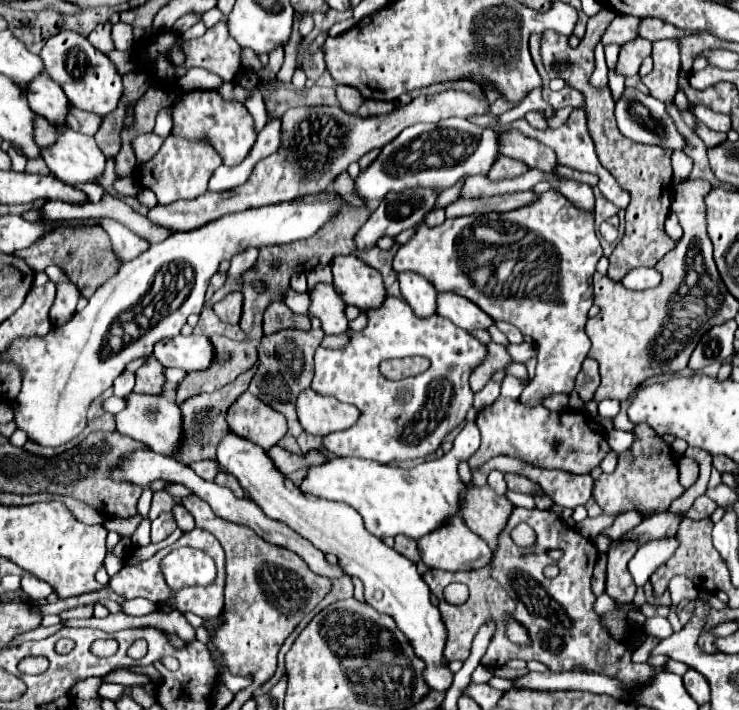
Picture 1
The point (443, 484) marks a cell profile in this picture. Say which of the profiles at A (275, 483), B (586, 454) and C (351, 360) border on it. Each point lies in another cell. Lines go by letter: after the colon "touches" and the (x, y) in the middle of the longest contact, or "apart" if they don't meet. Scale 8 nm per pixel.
A: touches (344, 503)
B: touches (480, 440)
C: touches (368, 459)

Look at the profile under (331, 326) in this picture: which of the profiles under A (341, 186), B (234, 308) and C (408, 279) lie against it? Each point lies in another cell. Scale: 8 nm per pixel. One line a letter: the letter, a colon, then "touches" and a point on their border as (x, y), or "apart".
A: apart
B: apart
C: apart

